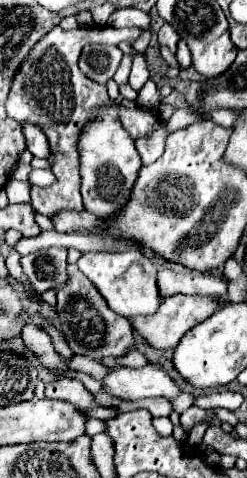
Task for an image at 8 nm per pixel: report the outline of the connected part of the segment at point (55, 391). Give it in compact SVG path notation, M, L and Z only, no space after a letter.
M62 378L48 383L45 388L48 399L67 400L77 407L83 408L86 414L97 419L113 418L117 411L113 408L98 406L93 400L92 393L74 379Z

